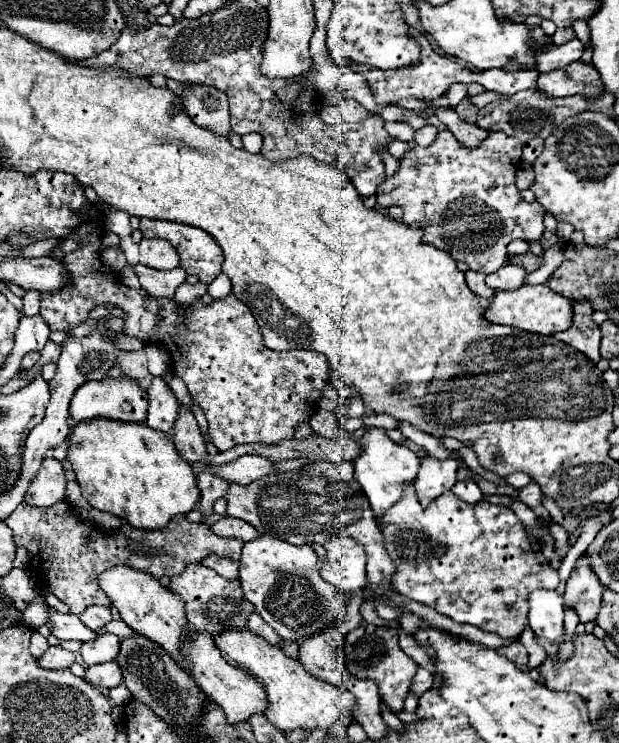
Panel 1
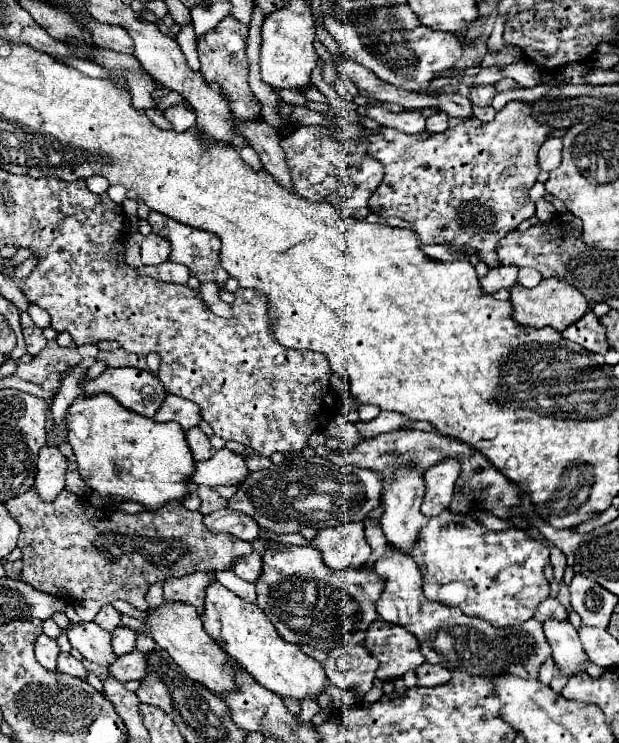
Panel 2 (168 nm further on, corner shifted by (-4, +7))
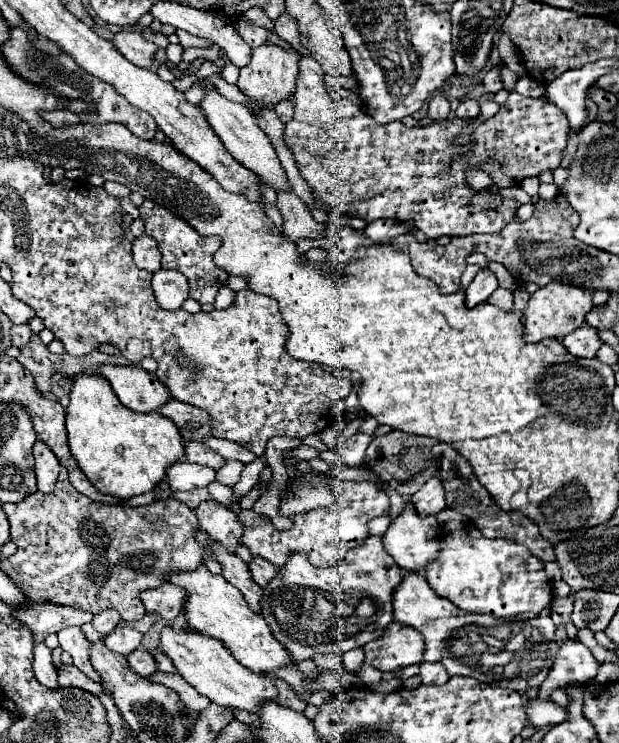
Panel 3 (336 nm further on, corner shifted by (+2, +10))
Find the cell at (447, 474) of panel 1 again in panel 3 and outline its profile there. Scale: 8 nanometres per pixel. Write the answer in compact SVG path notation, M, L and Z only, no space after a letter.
M428 480L414 496L410 496L410 502L418 516L436 516L446 508L444 504L444 490L440 480Z

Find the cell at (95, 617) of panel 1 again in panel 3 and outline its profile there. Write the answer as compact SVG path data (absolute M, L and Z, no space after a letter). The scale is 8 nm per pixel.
M106 610L106 612L98 614L98 616L94 616L94 620L92 620L92 626L94 626L102 636L108 636L118 624L120 624L120 616L118 616L118 612L114 612L114 610Z

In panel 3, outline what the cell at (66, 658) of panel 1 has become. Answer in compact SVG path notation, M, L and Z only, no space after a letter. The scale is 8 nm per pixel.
M62 666L62 670L58 672L58 684L62 688L80 688L80 690L86 690L86 692L90 692L94 696L100 696L104 692L100 682L90 680L86 674L82 674L74 666Z

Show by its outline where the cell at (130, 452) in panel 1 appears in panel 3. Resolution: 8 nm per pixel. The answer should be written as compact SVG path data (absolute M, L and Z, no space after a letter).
M82 372L76 376L70 392L70 404L66 408L66 430L70 450L88 480L104 494L112 494L118 498L130 498L136 494L150 492L166 476L166 468L184 456L184 444L176 424L158 412L138 414L134 410L128 410L114 396L110 382L106 382L100 372Z

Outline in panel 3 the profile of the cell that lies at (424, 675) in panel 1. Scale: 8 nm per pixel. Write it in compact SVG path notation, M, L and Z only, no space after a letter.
M430 662L420 664L420 678L422 678L422 684L446 684L450 680L442 664L430 664Z

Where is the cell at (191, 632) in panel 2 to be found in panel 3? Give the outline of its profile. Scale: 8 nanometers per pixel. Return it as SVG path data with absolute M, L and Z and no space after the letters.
M164 628L160 650L174 662L178 674L214 704L232 706L254 714L260 710L262 704L278 700L278 690L270 676L244 668L238 660L234 660L234 656L230 656L230 650L222 646L222 642L212 640L210 636L200 636L190 628L182 632L174 628Z

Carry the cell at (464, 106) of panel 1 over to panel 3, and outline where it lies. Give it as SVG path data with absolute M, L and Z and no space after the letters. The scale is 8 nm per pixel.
M492 68L486 72L484 76L484 84L482 84L490 94L496 94L498 90L502 90L502 78L500 78L500 68Z

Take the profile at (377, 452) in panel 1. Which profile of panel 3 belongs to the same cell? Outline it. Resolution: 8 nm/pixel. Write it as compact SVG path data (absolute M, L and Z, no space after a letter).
M406 504L404 514L398 516L388 532L384 544L394 562L406 572L418 572L438 558L440 526L434 520L422 520L412 504Z

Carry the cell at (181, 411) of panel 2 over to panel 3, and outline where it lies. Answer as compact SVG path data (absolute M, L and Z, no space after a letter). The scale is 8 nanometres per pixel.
M170 400L158 412L178 426L184 440L204 442L208 436L212 436L212 416L202 408Z

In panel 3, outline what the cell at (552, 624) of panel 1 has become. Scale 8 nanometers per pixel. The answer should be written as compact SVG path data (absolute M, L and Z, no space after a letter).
M566 640L556 654L554 668L548 672L548 678L540 686L538 698L550 700L554 688L564 688L566 684L588 684L598 674L598 662L592 652L582 642Z

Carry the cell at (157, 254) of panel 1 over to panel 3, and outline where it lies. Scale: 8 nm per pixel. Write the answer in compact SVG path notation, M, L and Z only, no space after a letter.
M142 234L140 238L134 240L132 244L132 258L134 264L140 270L148 270L148 272L158 272L160 270L160 252L158 252L158 244L154 238Z

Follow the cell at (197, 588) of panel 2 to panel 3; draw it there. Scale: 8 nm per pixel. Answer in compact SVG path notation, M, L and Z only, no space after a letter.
M164 582L158 588L144 590L140 594L140 600L142 600L146 612L156 612L164 620L174 620L176 616L182 614L184 598L186 598L186 592L178 586L168 584L168 582Z

